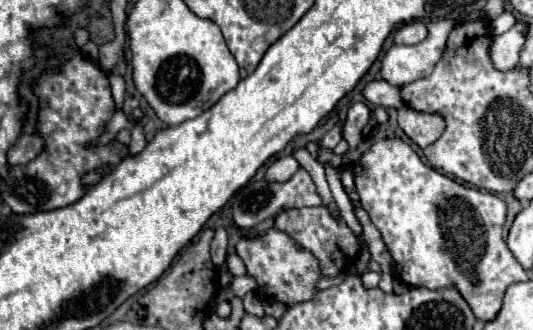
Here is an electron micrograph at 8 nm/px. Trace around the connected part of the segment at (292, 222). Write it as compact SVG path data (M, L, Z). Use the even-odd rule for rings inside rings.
M306 206L306 208L292 208L282 212L276 218L276 228L282 232L288 232L298 244L308 248L322 266L324 276L338 276L342 270L352 266L358 256L358 242L352 234L352 230L338 220L330 216L330 212L324 206Z

